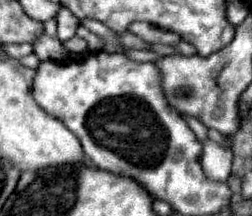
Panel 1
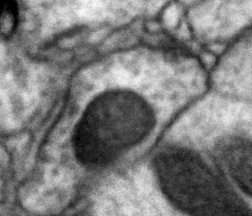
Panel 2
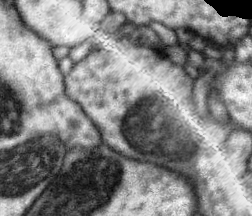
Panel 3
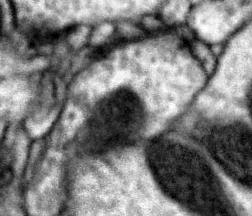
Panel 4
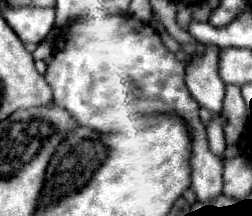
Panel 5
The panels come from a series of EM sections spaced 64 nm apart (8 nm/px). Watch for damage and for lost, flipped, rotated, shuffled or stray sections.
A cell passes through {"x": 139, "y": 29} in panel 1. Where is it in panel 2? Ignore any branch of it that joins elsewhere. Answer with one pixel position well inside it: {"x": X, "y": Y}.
{"x": 69, "y": 42}

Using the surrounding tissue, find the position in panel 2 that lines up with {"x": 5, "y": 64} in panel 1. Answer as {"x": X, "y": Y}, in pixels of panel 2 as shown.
{"x": 232, "y": 58}

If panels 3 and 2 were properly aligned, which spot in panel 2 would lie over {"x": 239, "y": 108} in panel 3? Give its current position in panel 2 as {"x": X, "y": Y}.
{"x": 24, "y": 107}

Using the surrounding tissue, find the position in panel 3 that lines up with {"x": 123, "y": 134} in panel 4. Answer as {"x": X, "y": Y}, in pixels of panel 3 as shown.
{"x": 149, "y": 144}

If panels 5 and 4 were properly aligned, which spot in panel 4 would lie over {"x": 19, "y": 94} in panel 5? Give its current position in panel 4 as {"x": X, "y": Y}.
{"x": 231, "y": 97}

